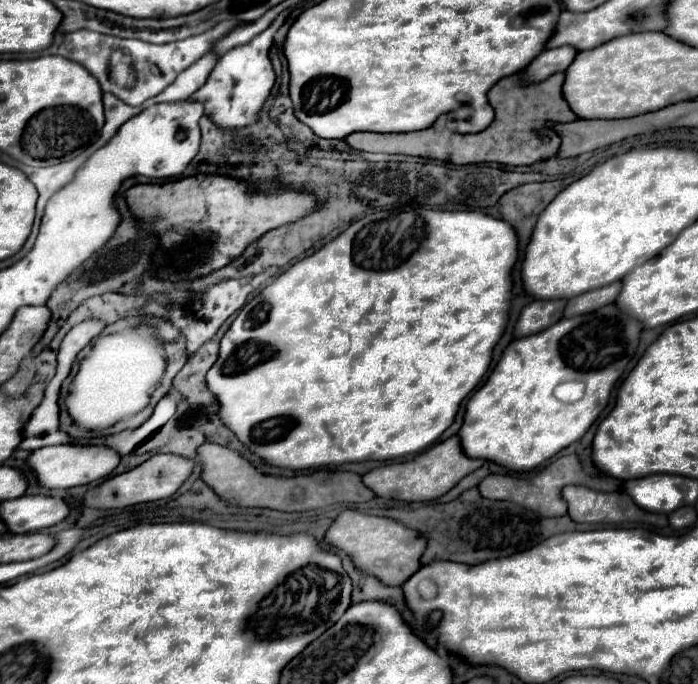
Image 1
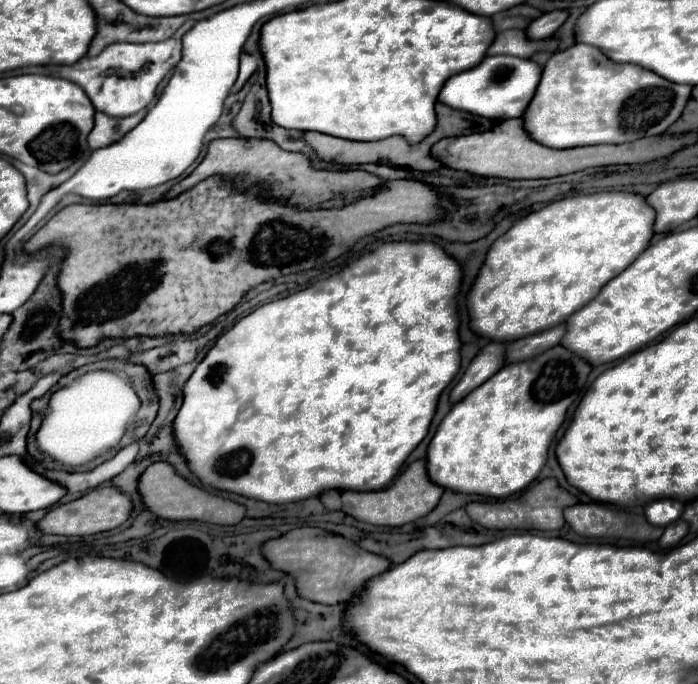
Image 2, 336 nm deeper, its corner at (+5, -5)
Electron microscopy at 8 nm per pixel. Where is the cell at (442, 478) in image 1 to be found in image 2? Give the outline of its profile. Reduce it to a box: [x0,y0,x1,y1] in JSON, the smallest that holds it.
[342,459,444,527]

